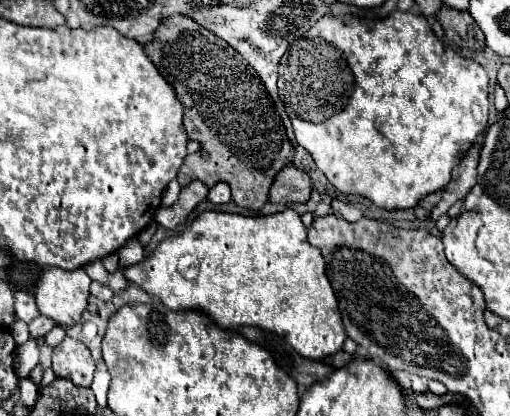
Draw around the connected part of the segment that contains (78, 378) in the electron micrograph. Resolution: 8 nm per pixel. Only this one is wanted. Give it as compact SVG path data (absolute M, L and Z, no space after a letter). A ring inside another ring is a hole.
M66 336L62 344L58 344L52 352L52 370L56 376L68 378L78 386L90 386L94 360L82 342Z

